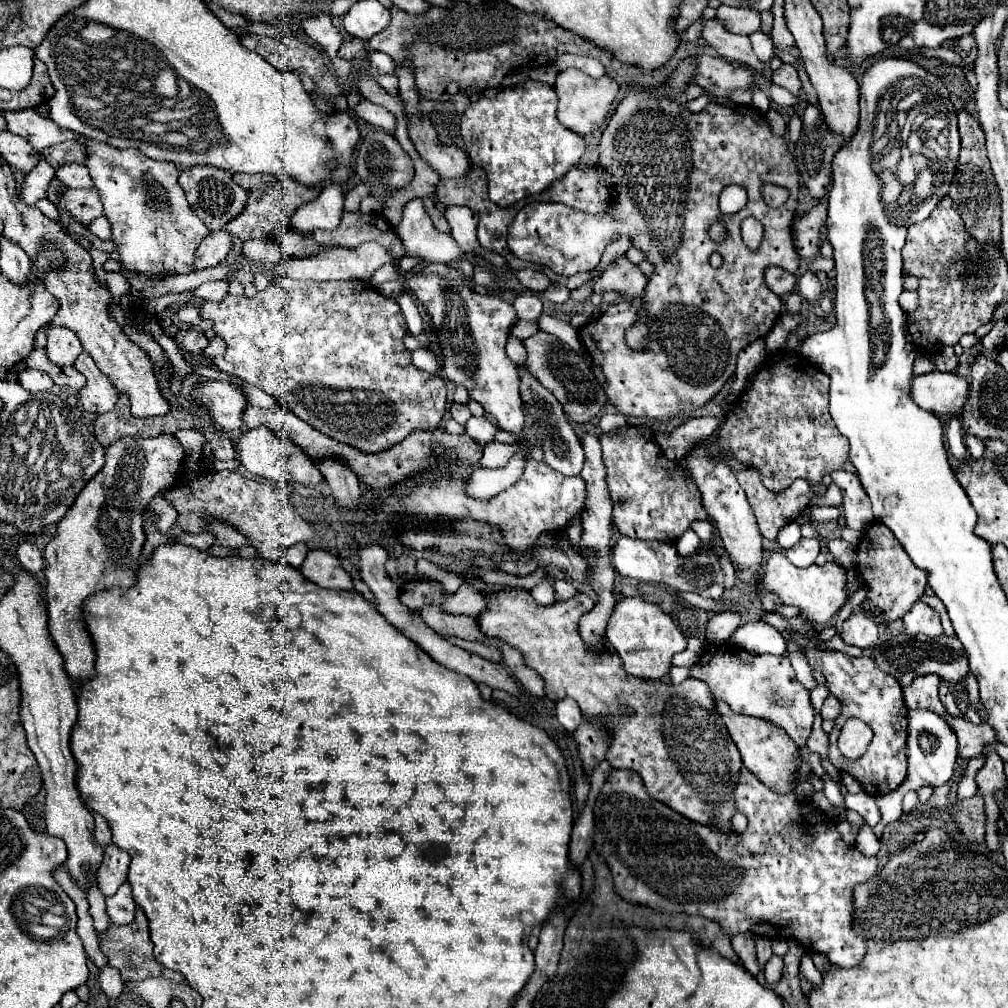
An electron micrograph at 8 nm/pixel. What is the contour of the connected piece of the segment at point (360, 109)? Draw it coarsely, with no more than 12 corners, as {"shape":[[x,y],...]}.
{"shape":[[361,101],[355,115],[379,129],[395,131],[395,115]]}

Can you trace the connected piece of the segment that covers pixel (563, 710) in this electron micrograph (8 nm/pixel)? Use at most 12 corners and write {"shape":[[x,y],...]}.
{"shape":[[573,699],[557,703],[557,719],[567,733],[583,721],[579,705]]}

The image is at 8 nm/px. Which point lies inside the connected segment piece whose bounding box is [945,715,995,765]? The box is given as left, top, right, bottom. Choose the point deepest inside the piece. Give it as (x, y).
(972, 737)

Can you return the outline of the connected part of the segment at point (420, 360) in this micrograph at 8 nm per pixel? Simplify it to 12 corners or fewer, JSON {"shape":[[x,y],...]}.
{"shape":[[427,349],[413,351],[415,367],[433,375],[441,369],[439,357]]}

